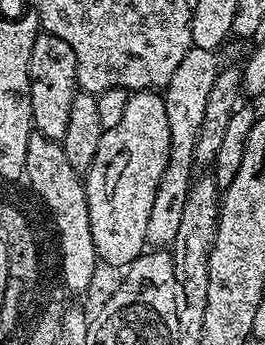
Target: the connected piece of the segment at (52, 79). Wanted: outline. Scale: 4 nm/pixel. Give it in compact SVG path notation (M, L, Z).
M40 33L32 41L27 73L31 85L31 121L33 130L49 139L62 140L68 127L68 112L79 90L76 77L76 53L60 37Z

